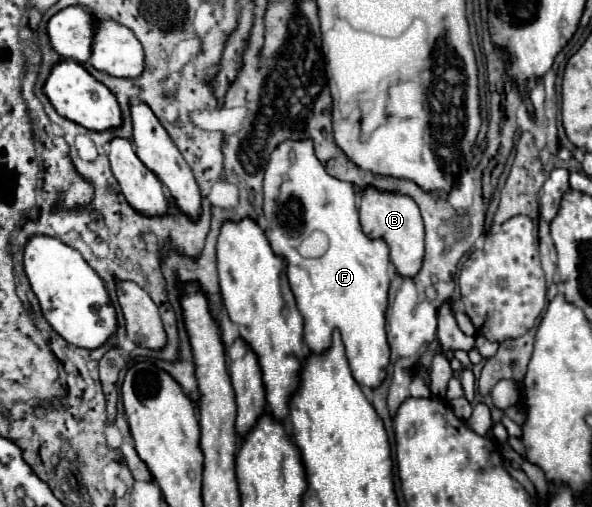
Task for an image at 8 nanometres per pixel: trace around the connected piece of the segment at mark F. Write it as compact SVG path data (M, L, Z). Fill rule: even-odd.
M286 140L274 150L264 174L264 218L266 238L274 254L286 260L286 276L296 306L304 316L304 342L310 352L326 352L332 344L332 330L338 328L354 380L378 388L390 362L386 308L391 261L386 242L370 240L360 228L354 186L326 174L324 166L314 158L310 140ZM314 230L328 236L330 248L322 258L302 258L296 246Z

